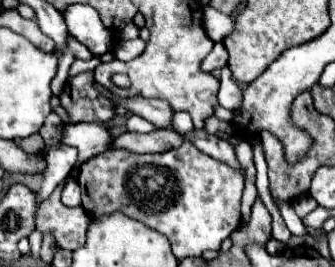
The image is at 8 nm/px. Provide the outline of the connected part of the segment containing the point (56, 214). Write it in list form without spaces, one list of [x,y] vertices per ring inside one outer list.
[[[61,182],[53,196],[45,200],[45,204],[39,204],[35,222],[37,230],[43,234],[53,234],[55,242],[63,250],[77,250],[85,244],[87,226],[91,222],[89,212],[85,208],[65,208],[61,204],[61,190],[65,182]]]

